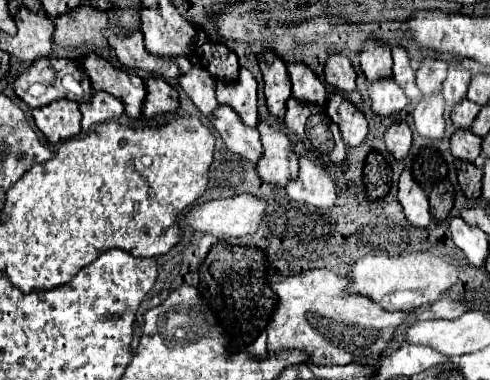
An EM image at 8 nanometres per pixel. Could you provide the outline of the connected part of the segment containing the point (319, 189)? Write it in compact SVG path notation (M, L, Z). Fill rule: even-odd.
M300 157L298 179L286 185L286 193L292 201L312 205L316 209L330 209L336 201L334 181L328 177L324 167L306 157Z

